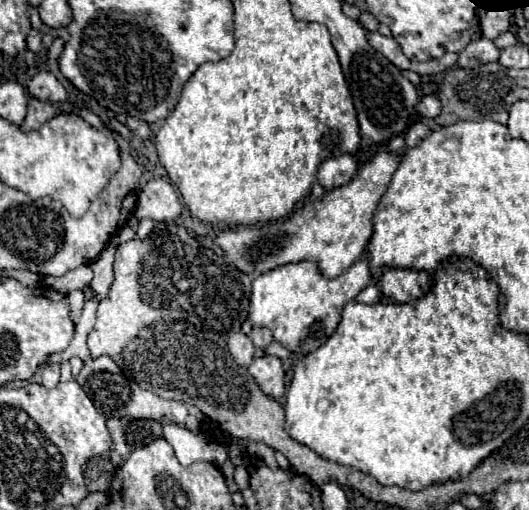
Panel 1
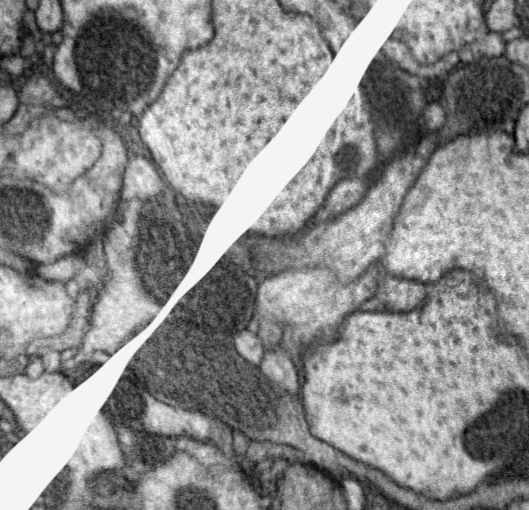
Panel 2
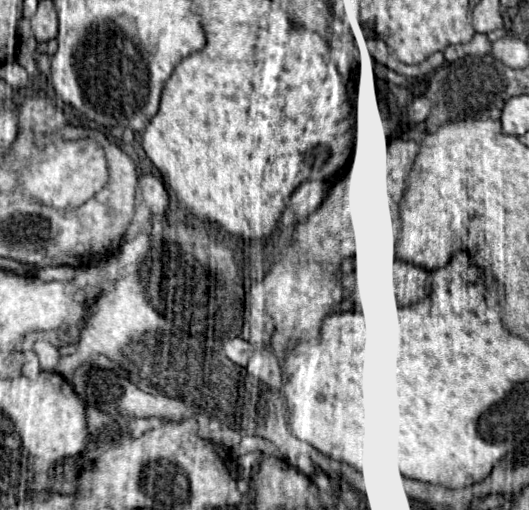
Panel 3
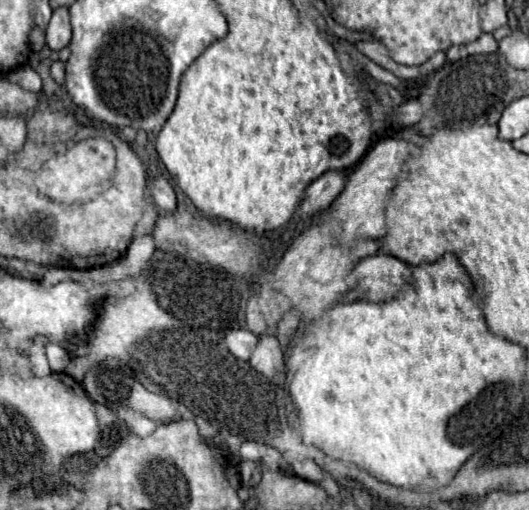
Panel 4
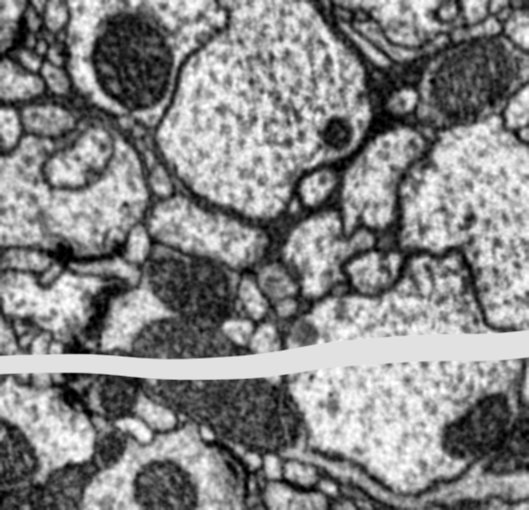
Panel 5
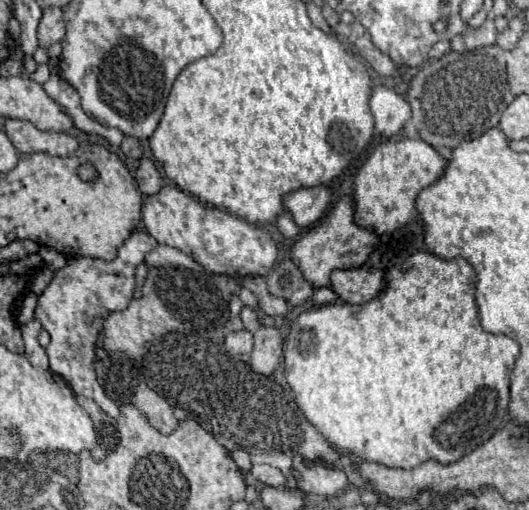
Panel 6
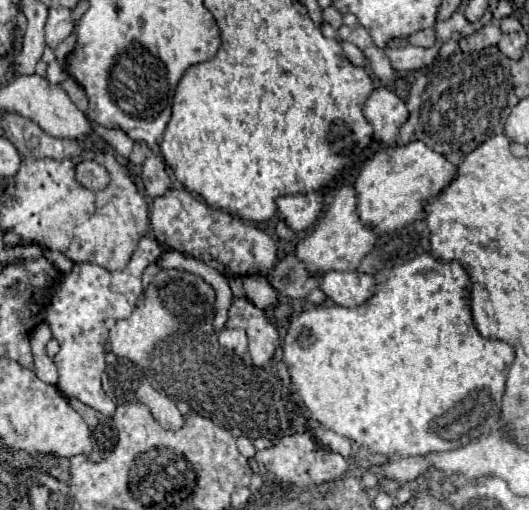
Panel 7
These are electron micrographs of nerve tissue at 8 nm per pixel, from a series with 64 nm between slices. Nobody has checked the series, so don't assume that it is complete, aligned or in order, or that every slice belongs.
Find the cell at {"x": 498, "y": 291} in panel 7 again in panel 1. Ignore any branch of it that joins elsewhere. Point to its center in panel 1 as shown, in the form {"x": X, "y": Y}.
{"x": 471, "y": 190}

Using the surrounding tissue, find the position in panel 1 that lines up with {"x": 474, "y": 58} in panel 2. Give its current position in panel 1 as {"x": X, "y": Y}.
{"x": 469, "y": 62}

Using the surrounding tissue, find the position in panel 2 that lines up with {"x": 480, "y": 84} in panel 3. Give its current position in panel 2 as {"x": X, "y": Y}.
{"x": 495, "y": 89}

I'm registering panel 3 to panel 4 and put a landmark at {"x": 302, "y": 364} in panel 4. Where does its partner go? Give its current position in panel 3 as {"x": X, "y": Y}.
{"x": 296, "y": 368}

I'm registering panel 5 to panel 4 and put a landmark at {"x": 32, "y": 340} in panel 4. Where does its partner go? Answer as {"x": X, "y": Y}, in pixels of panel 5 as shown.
{"x": 35, "y": 335}

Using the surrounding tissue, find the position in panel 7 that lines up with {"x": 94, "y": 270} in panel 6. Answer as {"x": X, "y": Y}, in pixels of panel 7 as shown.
{"x": 101, "y": 278}

